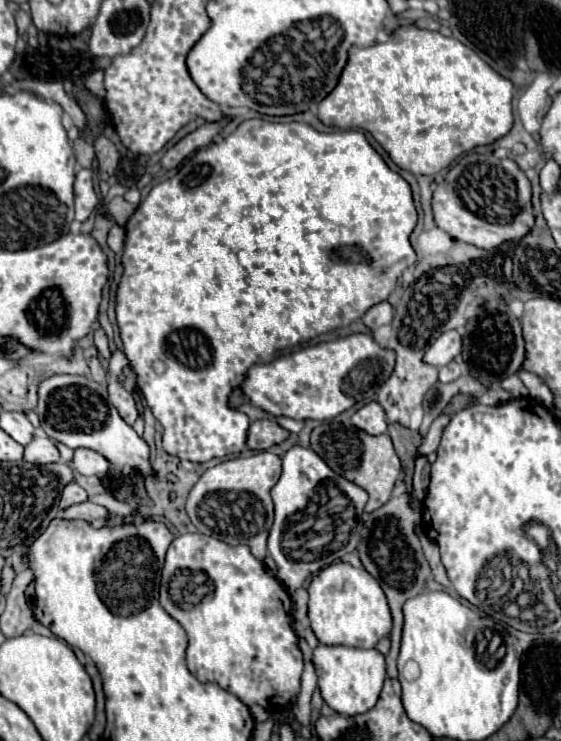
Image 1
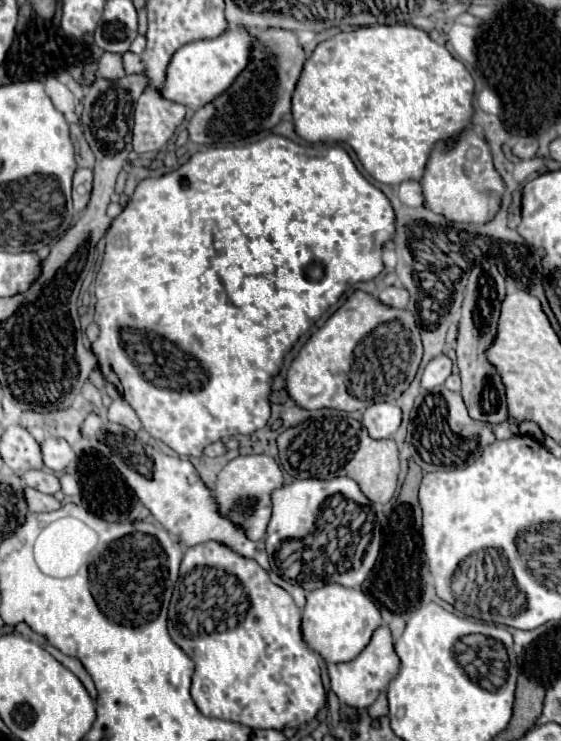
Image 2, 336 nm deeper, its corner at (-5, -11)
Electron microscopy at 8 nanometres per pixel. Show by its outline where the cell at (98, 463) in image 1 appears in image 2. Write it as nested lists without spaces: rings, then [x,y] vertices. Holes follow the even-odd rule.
[[[45,437],[41,445],[41,453],[43,453],[43,463],[47,469],[51,471],[65,471],[65,467],[75,461],[75,453],[69,447],[67,441],[57,439],[57,437]]]

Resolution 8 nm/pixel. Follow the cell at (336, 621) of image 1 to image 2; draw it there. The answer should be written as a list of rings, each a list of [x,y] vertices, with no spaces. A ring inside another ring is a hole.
[[[329,583],[307,593],[307,603],[301,615],[301,635],[311,651],[321,655],[327,663],[343,663],[355,659],[367,647],[373,631],[379,625],[381,613],[361,589]]]

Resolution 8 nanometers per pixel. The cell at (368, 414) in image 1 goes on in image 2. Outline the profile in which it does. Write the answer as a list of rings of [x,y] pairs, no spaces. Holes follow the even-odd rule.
[[[375,403],[367,407],[361,423],[373,439],[387,439],[401,425],[401,409],[393,403]]]

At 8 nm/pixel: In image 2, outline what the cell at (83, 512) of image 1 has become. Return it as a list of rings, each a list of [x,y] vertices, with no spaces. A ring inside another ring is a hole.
[[[31,487],[23,489],[25,499],[27,499],[27,509],[29,511],[55,511],[61,507],[61,503],[53,495],[43,495],[41,491],[35,491]]]

